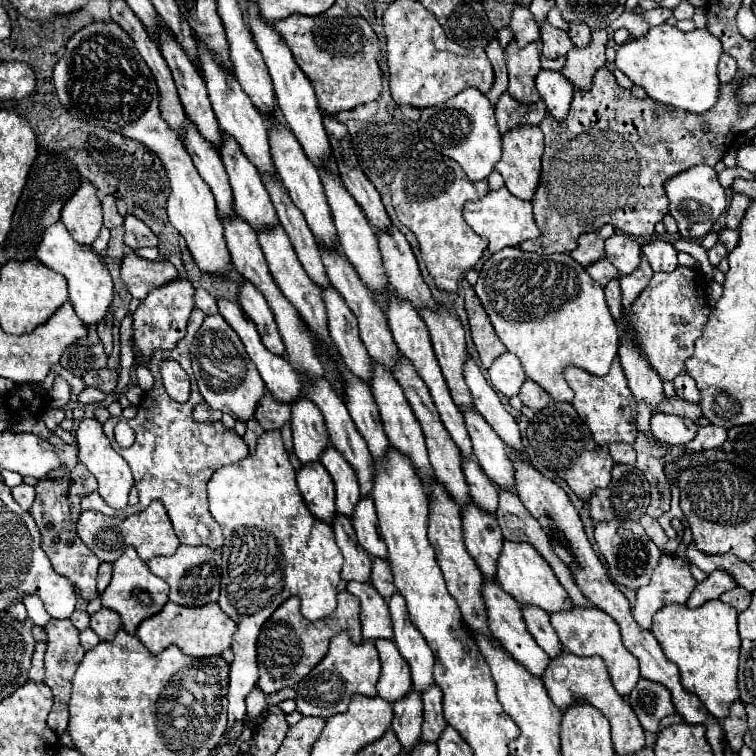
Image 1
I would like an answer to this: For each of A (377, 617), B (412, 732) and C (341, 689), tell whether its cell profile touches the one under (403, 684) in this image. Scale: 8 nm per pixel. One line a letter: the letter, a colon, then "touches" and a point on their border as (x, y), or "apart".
A: touches (383, 637)
B: touches (403, 696)
C: touches (380, 664)

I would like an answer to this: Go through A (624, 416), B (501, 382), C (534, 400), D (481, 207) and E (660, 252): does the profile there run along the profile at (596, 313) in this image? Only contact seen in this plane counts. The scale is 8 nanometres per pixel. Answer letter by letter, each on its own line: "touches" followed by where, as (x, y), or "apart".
A: touches (587, 371)
B: touches (519, 361)
C: touches (541, 387)
D: touches (505, 247)
E: apart

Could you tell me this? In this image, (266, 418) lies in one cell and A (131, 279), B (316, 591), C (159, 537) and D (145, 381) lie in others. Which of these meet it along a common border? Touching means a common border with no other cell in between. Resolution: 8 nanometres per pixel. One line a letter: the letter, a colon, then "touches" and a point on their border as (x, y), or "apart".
A: apart
B: touches (272, 429)
C: apart
D: apart

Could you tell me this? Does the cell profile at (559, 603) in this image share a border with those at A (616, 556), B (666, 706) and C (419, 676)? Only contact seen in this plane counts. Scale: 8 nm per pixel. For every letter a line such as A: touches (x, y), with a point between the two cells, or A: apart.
A: apart
B: apart
C: apart

